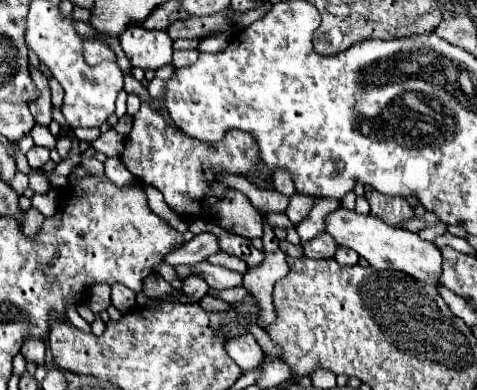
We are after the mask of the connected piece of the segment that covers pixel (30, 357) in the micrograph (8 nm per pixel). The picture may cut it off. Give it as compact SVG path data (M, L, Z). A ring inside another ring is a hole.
M25 339L21 355L27 361L33 361L35 365L43 365L45 363L45 343L41 339Z

